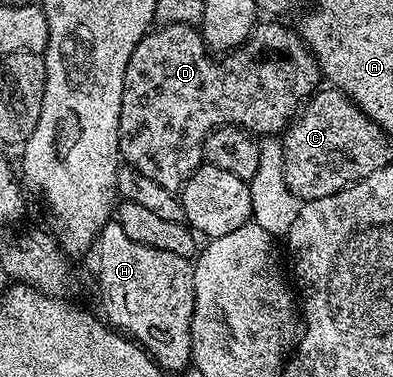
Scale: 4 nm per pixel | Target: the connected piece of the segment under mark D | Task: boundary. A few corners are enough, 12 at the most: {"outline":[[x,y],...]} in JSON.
{"outline":[[259,21],[223,62],[162,24],[124,76],[119,155],[178,192],[218,126],[281,135],[323,77]]}

